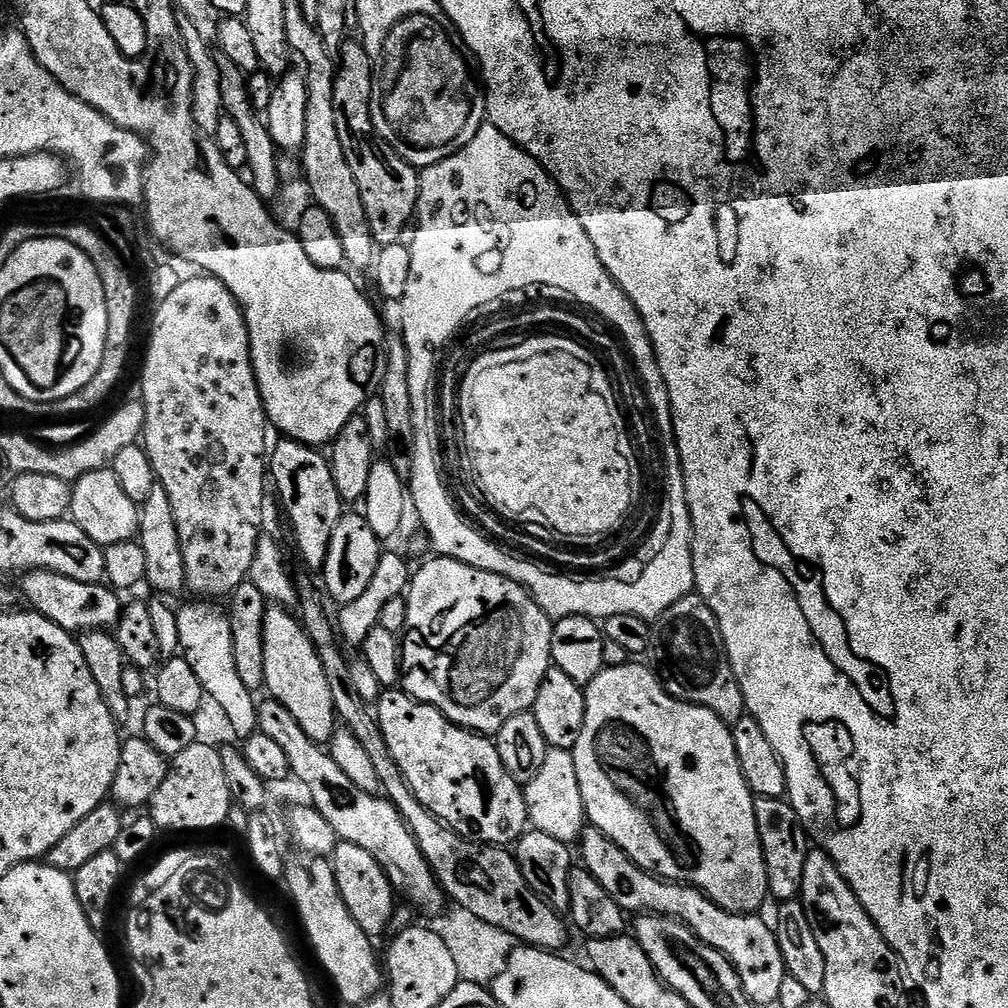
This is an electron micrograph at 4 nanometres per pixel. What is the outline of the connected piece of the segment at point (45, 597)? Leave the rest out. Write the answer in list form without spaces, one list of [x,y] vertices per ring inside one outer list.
[[[41,568],[23,573],[19,577],[19,591],[28,599],[31,611],[39,612],[59,628],[73,634],[83,634],[97,630],[115,629],[121,618],[122,601],[111,587],[103,583],[87,584],[74,582],[74,578],[66,578],[57,572],[47,572]]]

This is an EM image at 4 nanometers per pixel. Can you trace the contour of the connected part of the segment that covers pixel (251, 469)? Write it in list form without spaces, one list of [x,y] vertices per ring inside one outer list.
[[[181,279],[177,289],[165,301],[155,305],[156,317],[152,320],[152,337],[148,340],[148,353],[144,356],[144,369],[140,372],[138,396],[144,406],[142,446],[154,466],[158,483],[164,487],[167,496],[170,497],[170,506],[174,506],[174,522],[178,526],[187,591],[189,593],[192,591],[191,595],[196,598],[220,598],[216,596],[228,598],[239,584],[248,580],[248,571],[254,562],[254,550],[262,535],[260,523],[264,520],[264,480],[266,484],[266,453],[270,448],[270,440],[268,444],[270,425],[268,416],[264,413],[262,394],[258,390],[258,382],[250,358],[250,338],[242,310],[234,294],[230,294],[230,290],[221,280],[203,279]]]

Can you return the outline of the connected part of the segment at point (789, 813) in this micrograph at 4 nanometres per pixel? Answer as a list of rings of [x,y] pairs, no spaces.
[[[756,797],[754,818],[758,822],[771,899],[777,902],[797,899],[804,891],[804,871],[810,851],[808,831],[804,829],[804,824],[791,804],[784,798]]]

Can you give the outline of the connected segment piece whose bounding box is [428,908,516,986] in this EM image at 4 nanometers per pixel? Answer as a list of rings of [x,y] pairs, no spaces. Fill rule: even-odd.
[[[456,908],[452,913],[450,912],[431,917],[428,927],[449,947],[463,983],[491,985],[498,974],[505,969],[509,954],[515,951],[516,941],[510,933],[499,930],[496,926],[490,926],[488,922],[474,917],[474,914],[470,914],[469,911]]]

